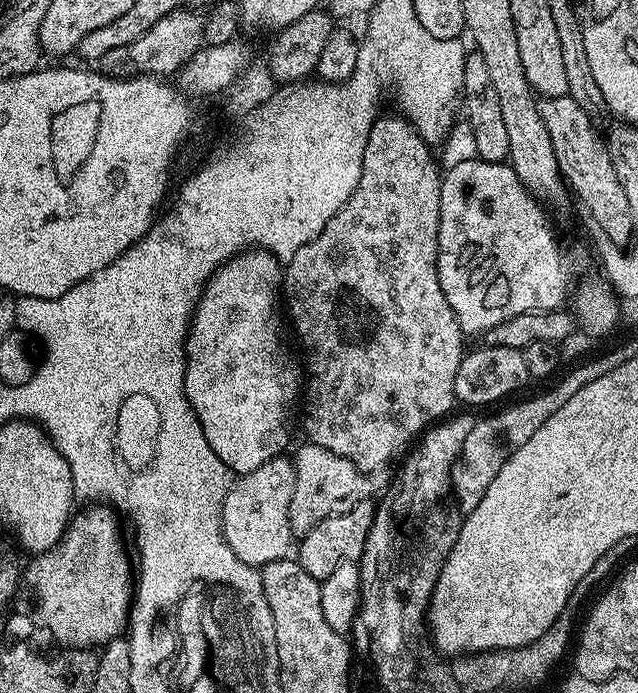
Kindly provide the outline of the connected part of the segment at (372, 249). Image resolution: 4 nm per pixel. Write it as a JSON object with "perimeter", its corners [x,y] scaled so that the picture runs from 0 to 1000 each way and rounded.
{"perimeter":[[[591,166],[574,199],[574,216],[567,222],[567,251],[561,257],[561,268],[555,268],[555,280],[549,280],[536,303],[530,303],[530,309],[524,309],[524,315],[511,320],[498,343],[492,343],[459,367],[442,392],[442,433],[444,437],[451,437],[451,456],[458,460],[458,473],[464,478],[472,499],[476,501],[473,525],[480,532],[480,558],[473,566],[473,595],[476,589],[476,623],[483,628],[478,631],[487,639],[517,649],[525,658],[542,661],[563,681],[572,684],[589,684],[589,680],[632,641],[644,642],[666,619],[697,605],[710,593],[708,583],[716,582],[712,545],[718,540],[721,521],[730,512],[730,501],[727,502],[730,482],[721,475],[718,459],[712,447],[705,447],[705,436],[699,436],[699,424],[693,424],[693,413],[687,407],[683,380],[693,248],[691,244],[683,244],[677,222],[671,216],[672,203],[660,195],[652,180],[635,173],[632,166],[619,166]]]}

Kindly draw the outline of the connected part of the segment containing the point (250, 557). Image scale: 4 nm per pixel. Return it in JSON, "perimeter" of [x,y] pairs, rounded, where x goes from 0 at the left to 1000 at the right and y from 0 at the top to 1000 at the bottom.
{"perimeter":[[[436,657],[423,667],[404,672],[404,678],[381,683],[357,706],[351,729],[345,737],[345,760],[351,763],[351,781],[373,799],[379,811],[403,823],[423,811],[436,811],[453,801],[461,791],[461,769],[455,759],[455,719],[461,719],[461,690],[464,672],[456,662],[445,664],[444,657]]]}

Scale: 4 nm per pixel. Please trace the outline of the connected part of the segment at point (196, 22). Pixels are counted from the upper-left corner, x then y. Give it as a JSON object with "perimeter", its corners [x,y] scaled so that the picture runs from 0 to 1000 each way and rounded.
{"perimeter":[[[281,12],[273,14],[260,26],[241,32],[223,55],[210,55],[210,61],[197,61],[197,66],[185,66],[179,72],[171,72],[160,78],[154,88],[155,102],[166,110],[241,110],[246,113],[263,113],[281,105],[298,84],[312,69],[318,69],[320,61],[320,32],[321,25],[312,16],[298,12]]]}

